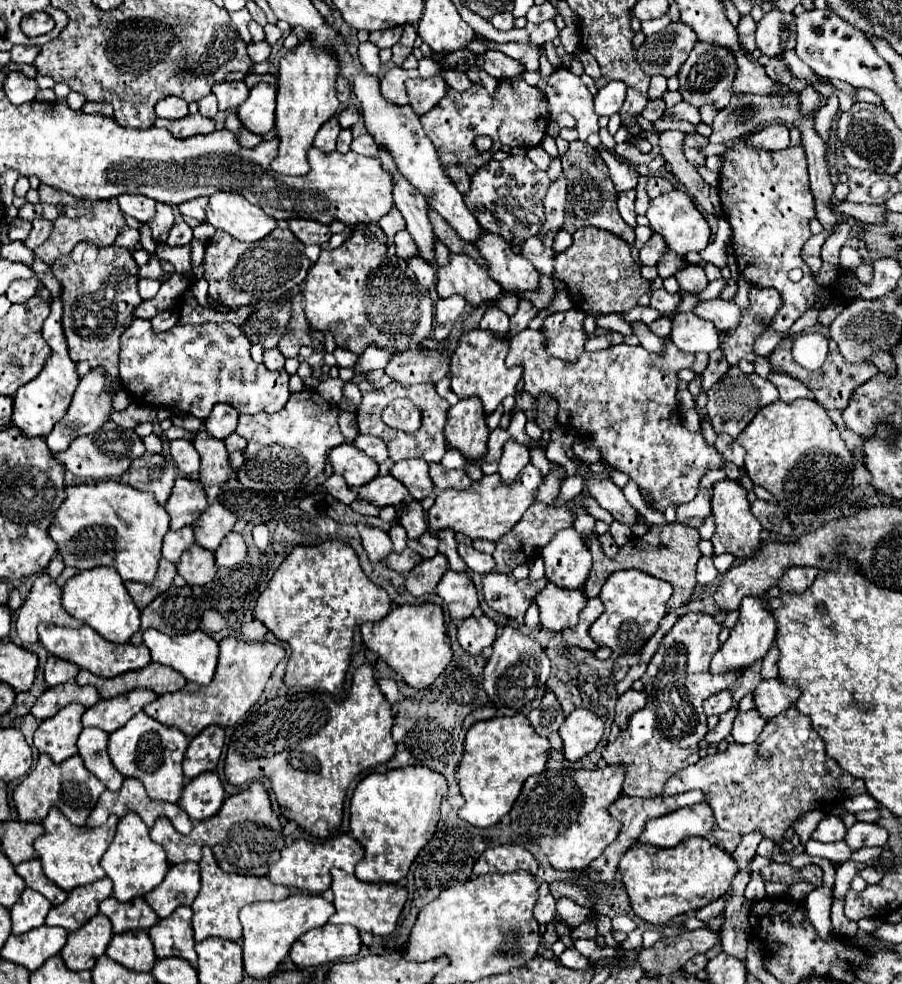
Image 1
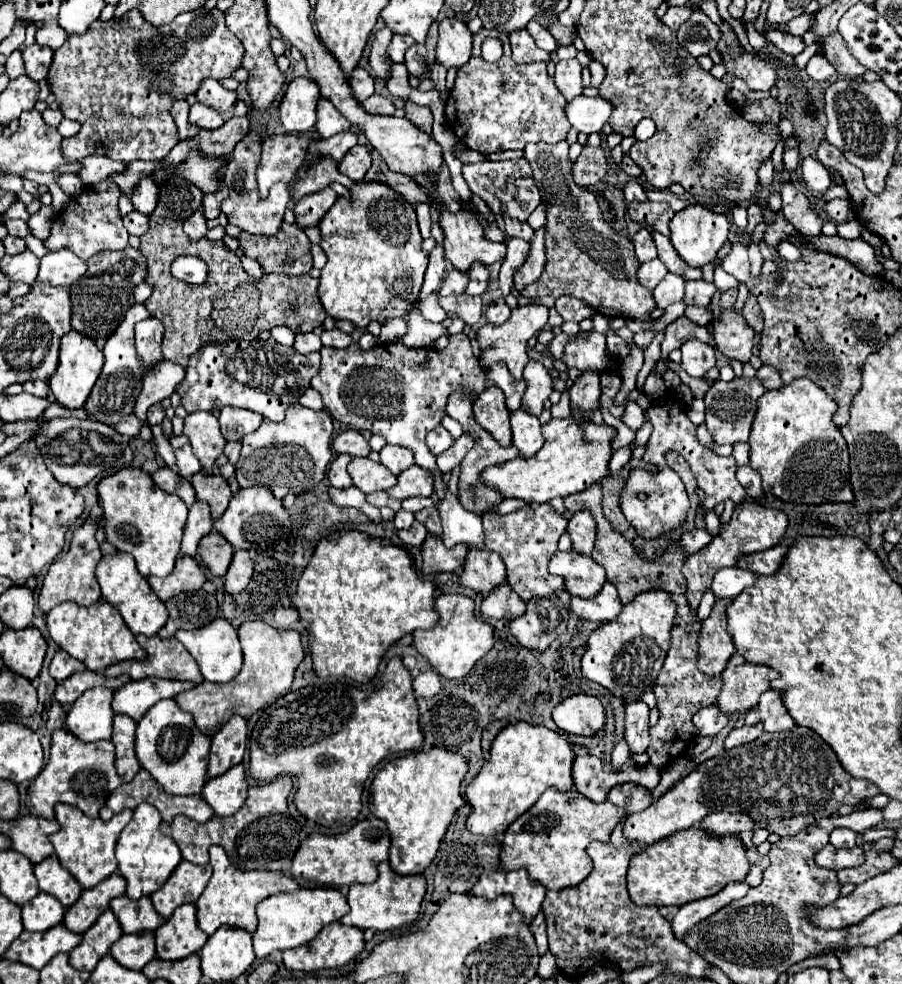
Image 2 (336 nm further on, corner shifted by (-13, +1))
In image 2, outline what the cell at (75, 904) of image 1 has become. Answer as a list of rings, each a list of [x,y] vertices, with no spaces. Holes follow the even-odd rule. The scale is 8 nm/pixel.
[[[116,873],[96,885],[96,889],[84,889],[80,899],[66,909],[64,925],[74,933],[84,933],[108,909],[110,899],[124,895],[124,891],[126,881],[122,875]]]

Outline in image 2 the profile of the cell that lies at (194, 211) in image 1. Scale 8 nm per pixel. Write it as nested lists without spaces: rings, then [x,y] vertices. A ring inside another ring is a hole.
[[[220,187],[218,191],[204,195],[204,201],[202,201],[204,217],[206,217],[206,219],[216,219],[216,217],[220,215],[220,203],[222,203],[226,197],[228,197],[228,189],[226,189],[226,187]]]

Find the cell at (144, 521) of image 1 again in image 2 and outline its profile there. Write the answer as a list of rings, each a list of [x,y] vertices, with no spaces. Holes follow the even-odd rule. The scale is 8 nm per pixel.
[[[126,467],[114,475],[104,477],[98,485],[98,501],[102,505],[102,527],[106,541],[122,553],[130,553],[136,559],[136,567],[144,577],[168,577],[174,569],[174,561],[180,553],[180,539],[186,523],[186,505],[180,497],[160,491],[142,469]]]

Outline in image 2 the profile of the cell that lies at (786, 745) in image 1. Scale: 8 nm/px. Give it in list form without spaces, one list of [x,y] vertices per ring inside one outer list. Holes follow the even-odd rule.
[[[796,725],[784,733],[762,733],[760,739],[756,739],[748,745],[726,749],[724,753],[716,755],[714,759],[700,763],[694,771],[690,771],[686,777],[682,777],[670,791],[666,791],[648,809],[644,809],[640,813],[630,813],[630,817],[624,823],[624,837],[628,841],[642,841],[646,845],[652,845],[660,839],[670,837],[676,831],[698,827],[698,823],[708,813],[716,813],[716,811],[746,813],[754,819],[756,827],[768,829],[770,833],[778,833],[780,837],[786,837],[786,835],[800,833],[806,825],[810,825],[822,817],[832,817],[842,805],[854,807],[854,805],[864,803],[866,799],[874,797],[876,793],[880,793],[876,789],[876,785],[872,785],[868,781],[854,779],[842,769],[836,753],[824,739],[818,737],[818,733],[814,733],[808,727]]]

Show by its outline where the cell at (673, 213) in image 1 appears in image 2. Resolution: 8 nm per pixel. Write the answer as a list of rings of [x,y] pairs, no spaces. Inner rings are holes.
[[[690,205],[686,207],[684,211],[678,211],[674,213],[672,221],[670,221],[670,241],[674,245],[674,249],[678,251],[678,255],[692,267],[704,267],[708,263],[714,261],[718,249],[726,243],[728,239],[728,219],[726,215],[718,215],[718,213],[712,213],[708,211],[706,207],[700,207],[700,205]]]

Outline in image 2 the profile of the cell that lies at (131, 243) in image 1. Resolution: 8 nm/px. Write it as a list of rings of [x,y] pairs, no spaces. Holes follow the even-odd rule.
[[[132,211],[124,217],[124,227],[128,229],[130,235],[144,235],[148,231],[148,217],[138,213],[138,211]]]

